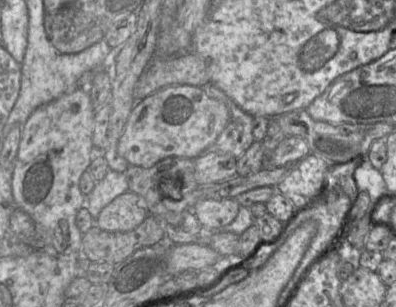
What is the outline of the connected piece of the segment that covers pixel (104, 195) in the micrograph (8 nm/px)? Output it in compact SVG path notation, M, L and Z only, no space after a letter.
M109 168L104 179L96 182L93 190L86 196L85 207L96 221L101 210L126 191L129 191L129 186L125 173Z

